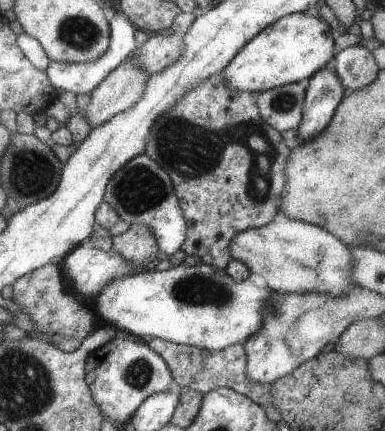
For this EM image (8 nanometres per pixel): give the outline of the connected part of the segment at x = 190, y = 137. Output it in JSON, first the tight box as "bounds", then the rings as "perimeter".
{"bounds":[146,71,292,270],"perimeter":[[[224,71],[212,75],[208,81],[204,81],[202,85],[198,85],[196,89],[192,89],[188,95],[184,95],[184,99],[180,99],[170,111],[166,111],[155,126],[152,127],[151,134],[148,135],[148,143],[146,147],[146,154],[156,160],[156,163],[167,168],[175,183],[176,193],[179,195],[180,203],[184,208],[184,215],[188,218],[188,237],[182,249],[186,251],[187,255],[195,255],[201,259],[202,264],[208,264],[218,269],[226,270],[233,260],[232,251],[230,247],[232,241],[243,233],[243,231],[251,230],[252,228],[266,226],[276,217],[279,212],[279,202],[284,195],[284,189],[288,185],[287,167],[292,157],[292,148],[286,144],[286,139],[282,137],[280,131],[264,121],[259,107],[260,93],[252,93],[252,91],[232,91],[232,87],[228,87],[228,83],[224,83]]]}

